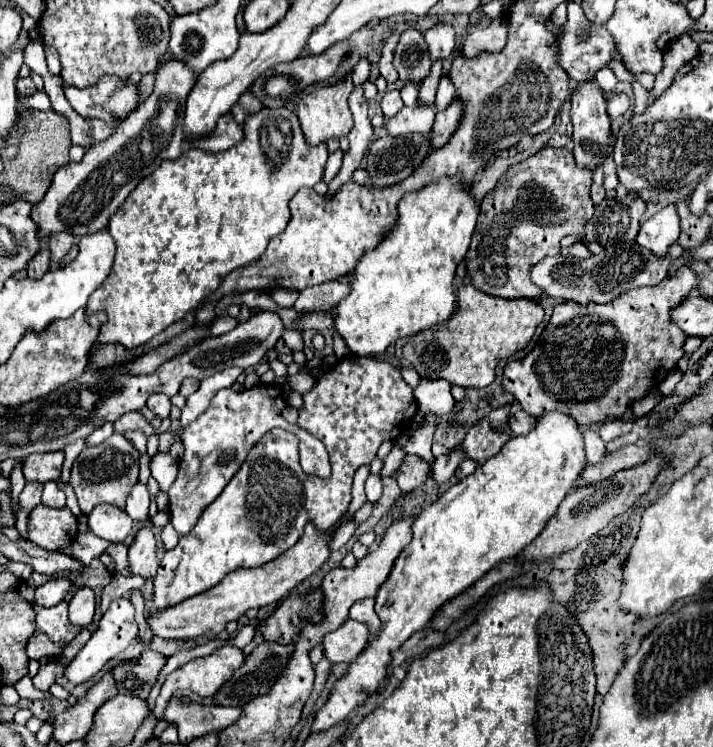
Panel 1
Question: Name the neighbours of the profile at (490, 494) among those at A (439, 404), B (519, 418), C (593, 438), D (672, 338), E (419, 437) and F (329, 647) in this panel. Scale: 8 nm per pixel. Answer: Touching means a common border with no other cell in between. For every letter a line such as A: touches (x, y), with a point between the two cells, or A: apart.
A: apart
B: touches (528, 431)
C: touches (584, 448)
D: touches (560, 412)
E: apart
F: touches (361, 651)

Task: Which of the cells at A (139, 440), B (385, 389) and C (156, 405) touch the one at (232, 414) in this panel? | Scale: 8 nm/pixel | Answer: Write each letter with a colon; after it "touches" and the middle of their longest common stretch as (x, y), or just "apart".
A: apart
B: touches (299, 454)
C: apart

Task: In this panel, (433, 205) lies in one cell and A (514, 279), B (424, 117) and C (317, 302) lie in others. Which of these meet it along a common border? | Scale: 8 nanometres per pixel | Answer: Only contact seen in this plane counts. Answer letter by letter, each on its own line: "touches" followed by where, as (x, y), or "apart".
A: touches (473, 232)
B: apart
C: touches (344, 297)

